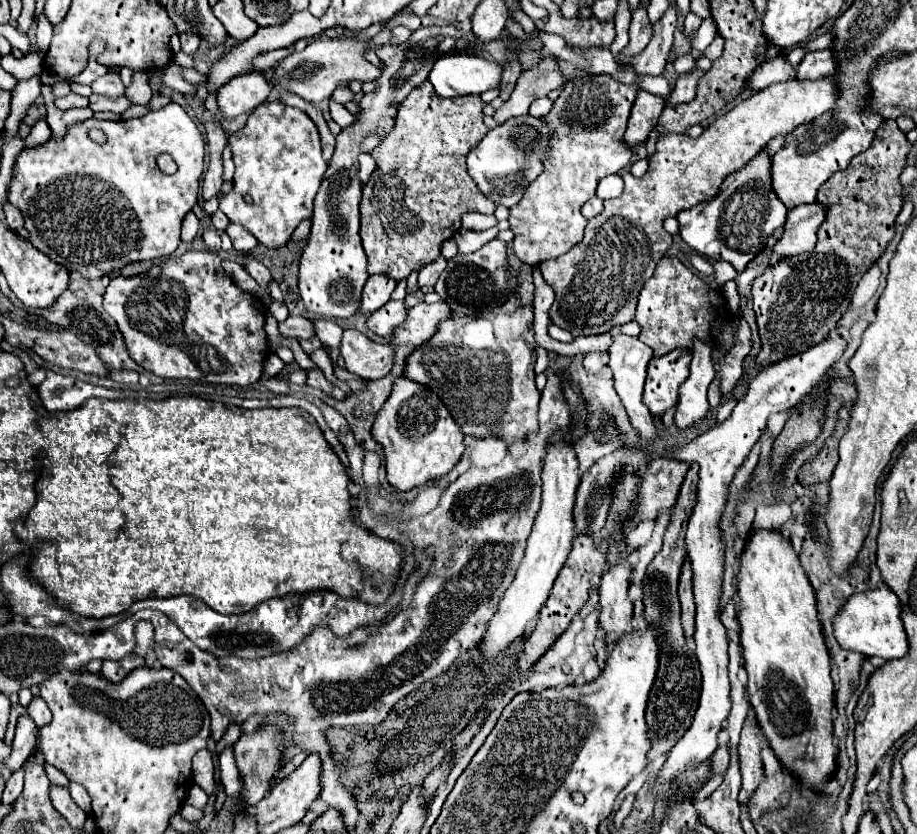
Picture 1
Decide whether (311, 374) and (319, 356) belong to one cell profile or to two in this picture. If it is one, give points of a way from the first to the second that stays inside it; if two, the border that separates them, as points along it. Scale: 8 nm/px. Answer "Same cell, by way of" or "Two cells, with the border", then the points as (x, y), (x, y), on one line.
Two cells, with the border (320, 369), (324, 373), (328, 381), (333, 383), (333, 385), (340, 387), (345, 392), (345, 395)

